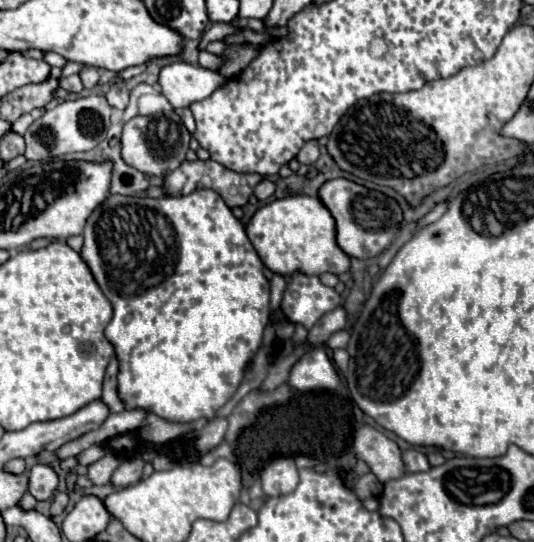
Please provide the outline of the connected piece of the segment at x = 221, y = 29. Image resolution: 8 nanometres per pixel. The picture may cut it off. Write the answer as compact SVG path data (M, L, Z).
M212 24L212 26L210 26L210 30L206 30L206 32L204 32L204 36L202 36L200 50L202 50L202 48L206 48L206 44L208 44L208 42L212 42L212 40L224 40L226 36L238 34L240 30L242 30L242 28L238 28L238 26L234 26L234 24Z

